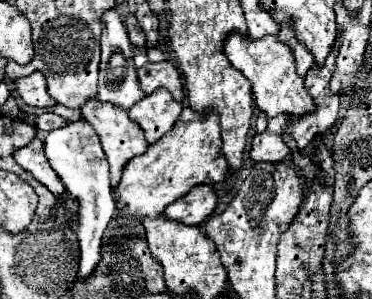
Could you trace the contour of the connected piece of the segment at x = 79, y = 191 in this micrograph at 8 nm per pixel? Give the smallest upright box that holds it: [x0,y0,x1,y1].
[44,119,116,281]

